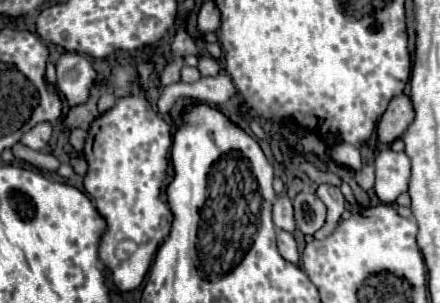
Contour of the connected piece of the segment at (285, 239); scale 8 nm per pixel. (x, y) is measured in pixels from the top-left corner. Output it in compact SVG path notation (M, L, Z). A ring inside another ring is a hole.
M278 231L278 251L280 255L290 261L290 263L298 263L298 249L296 249L296 241L290 233L286 231Z

